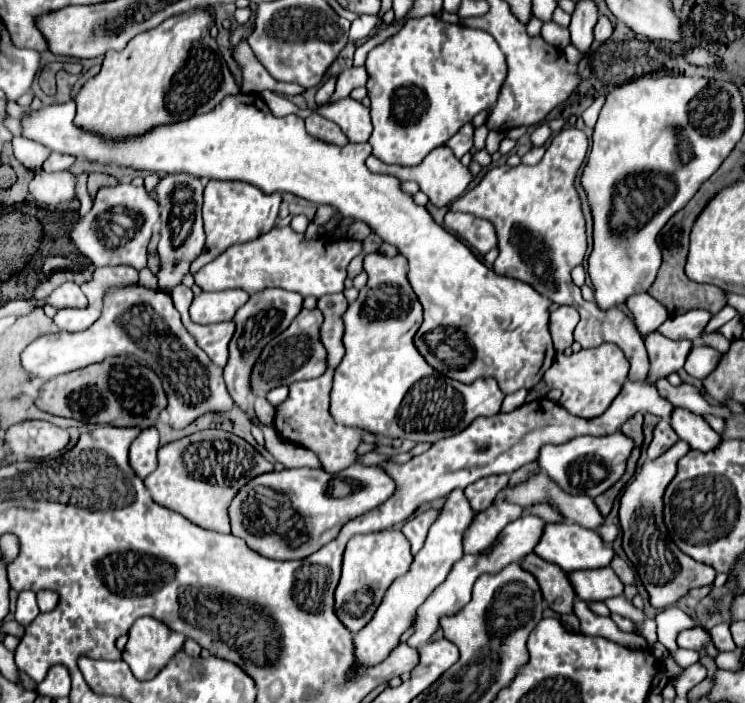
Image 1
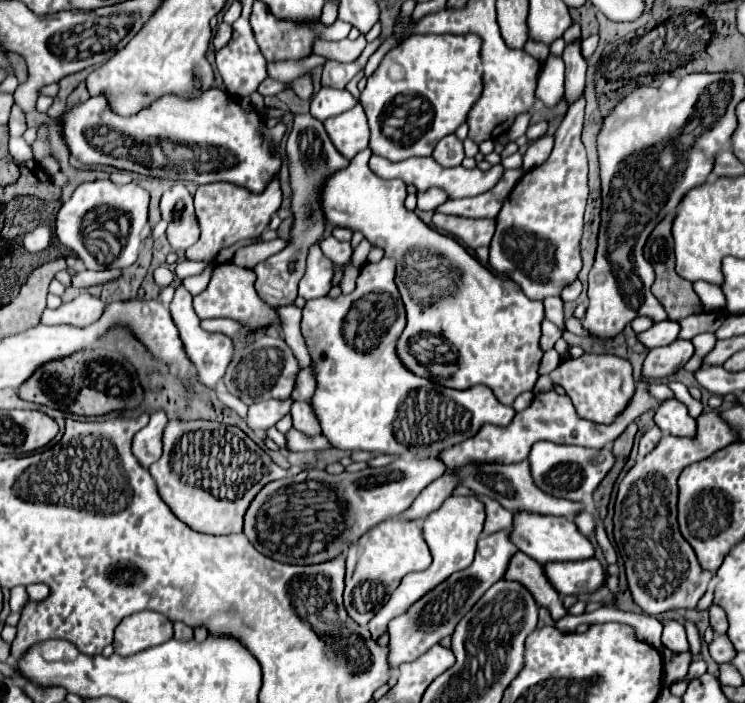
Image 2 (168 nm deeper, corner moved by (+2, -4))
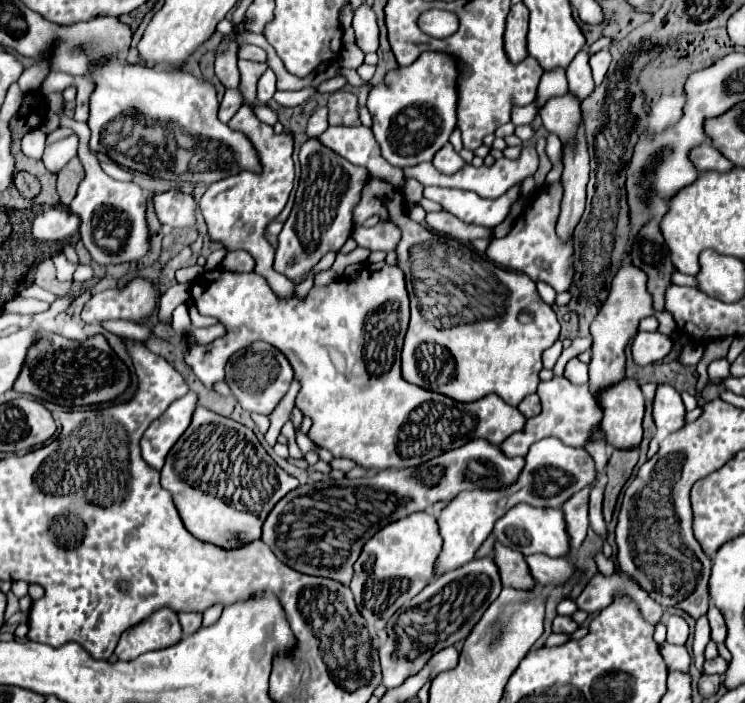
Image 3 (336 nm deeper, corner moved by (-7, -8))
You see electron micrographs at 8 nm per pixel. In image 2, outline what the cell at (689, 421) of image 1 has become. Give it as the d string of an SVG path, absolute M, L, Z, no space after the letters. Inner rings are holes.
M678 400L662 402L660 408L656 410L654 420L662 432L680 436L680 438L694 438L694 434L698 430L696 420L688 414L688 408Z

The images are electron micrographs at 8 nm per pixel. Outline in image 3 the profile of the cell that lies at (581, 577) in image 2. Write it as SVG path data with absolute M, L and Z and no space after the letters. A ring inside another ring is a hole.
M531 554L525 558L527 566L531 570L531 576L535 582L551 586L551 584L561 584L565 582L575 566L565 560L565 558L551 558L547 554Z

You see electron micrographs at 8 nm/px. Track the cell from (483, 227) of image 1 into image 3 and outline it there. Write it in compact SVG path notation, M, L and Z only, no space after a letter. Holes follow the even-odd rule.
M429 212L425 216L427 226L439 234L439 236L449 236L461 242L471 242L473 238L491 238L491 230L483 228L483 226L475 226L475 224L465 224L459 222L459 218L455 218L453 214L447 212Z

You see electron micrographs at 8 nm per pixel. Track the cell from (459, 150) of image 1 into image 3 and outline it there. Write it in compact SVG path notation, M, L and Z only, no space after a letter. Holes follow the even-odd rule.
M445 144L433 158L433 166L443 172L443 174L453 174L455 170L459 170L461 166L465 166L465 162L461 160L461 156L453 150L451 144Z

